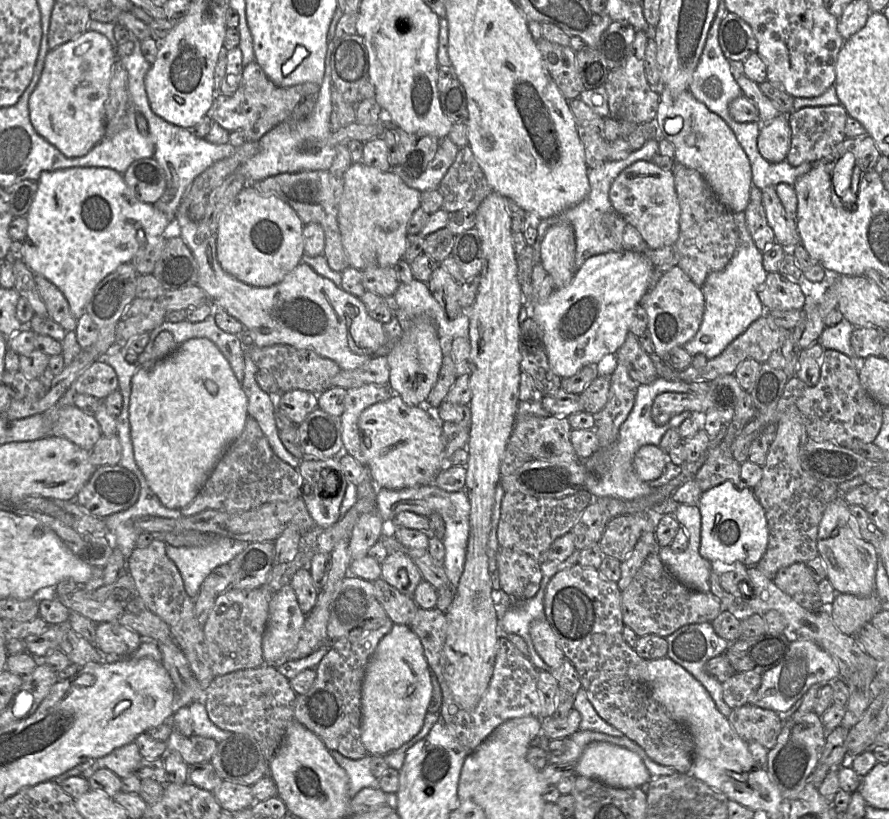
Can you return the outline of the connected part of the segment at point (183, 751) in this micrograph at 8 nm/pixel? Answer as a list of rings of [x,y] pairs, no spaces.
[[[173,729],[166,745],[168,752],[177,752],[188,765],[193,765],[210,762],[218,743],[211,738],[184,736]]]

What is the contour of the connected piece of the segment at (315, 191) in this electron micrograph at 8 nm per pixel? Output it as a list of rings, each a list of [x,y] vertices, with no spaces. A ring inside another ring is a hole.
[[[329,170],[305,171],[298,173],[282,173],[265,178],[262,181],[251,182],[259,192],[272,194],[289,204],[298,214],[304,225],[320,224],[325,235],[323,256],[329,267],[342,272],[350,267],[349,259],[342,245],[342,238],[338,224],[340,200],[343,194],[343,178],[334,176]]]

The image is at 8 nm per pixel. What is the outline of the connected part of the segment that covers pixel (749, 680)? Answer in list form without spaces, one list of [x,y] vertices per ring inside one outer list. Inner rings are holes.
[[[754,671],[736,673],[722,682],[723,700],[732,709],[749,704],[761,685],[762,674]]]

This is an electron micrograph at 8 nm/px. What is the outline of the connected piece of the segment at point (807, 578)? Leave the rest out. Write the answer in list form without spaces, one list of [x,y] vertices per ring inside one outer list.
[[[796,562],[780,569],[773,582],[807,610],[819,611],[829,608],[822,603],[818,582],[813,578],[806,563]]]

